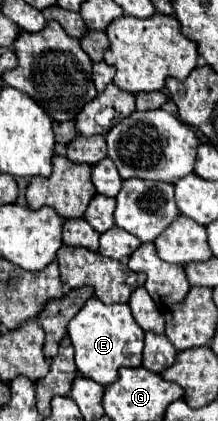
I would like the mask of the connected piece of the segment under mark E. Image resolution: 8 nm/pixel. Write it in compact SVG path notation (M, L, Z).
M90 297L68 323L68 337L72 339L78 371L100 385L116 381L120 367L140 367L142 363L144 331L134 321L126 303L104 305L100 299Z

